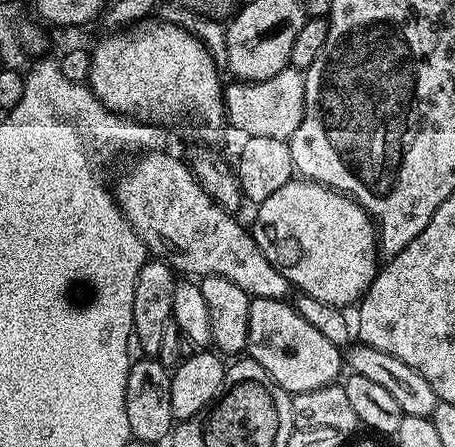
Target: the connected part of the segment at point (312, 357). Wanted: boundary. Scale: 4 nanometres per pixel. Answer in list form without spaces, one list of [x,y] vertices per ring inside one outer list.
[[[251,298],[246,345],[249,358],[255,359],[266,370],[268,377],[272,377],[272,381],[290,392],[291,396],[326,387],[335,382],[344,371],[344,355],[340,348],[332,345],[328,337],[323,337],[316,329],[312,329],[312,325],[308,325],[308,321],[304,321],[304,317],[300,317],[300,313],[289,302],[280,299]]]

